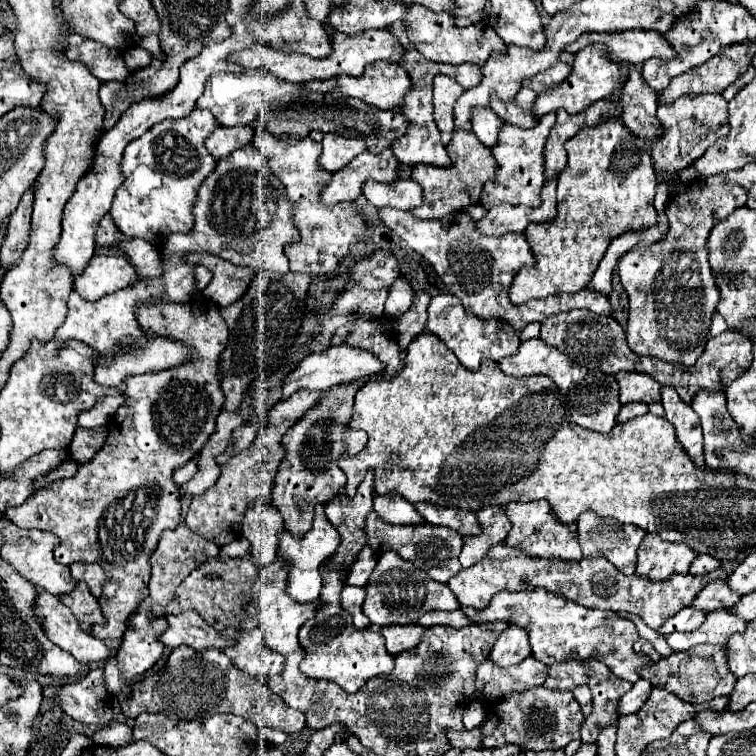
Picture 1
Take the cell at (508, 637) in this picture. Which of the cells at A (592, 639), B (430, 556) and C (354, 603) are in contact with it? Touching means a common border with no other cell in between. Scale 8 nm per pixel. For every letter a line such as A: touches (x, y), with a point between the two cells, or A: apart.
A: touches (527, 633)
B: apart
C: apart

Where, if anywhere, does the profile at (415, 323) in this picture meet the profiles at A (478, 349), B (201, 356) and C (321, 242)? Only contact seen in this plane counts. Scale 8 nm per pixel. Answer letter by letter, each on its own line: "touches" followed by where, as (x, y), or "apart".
A: touches (426, 313)
B: apart
C: apart

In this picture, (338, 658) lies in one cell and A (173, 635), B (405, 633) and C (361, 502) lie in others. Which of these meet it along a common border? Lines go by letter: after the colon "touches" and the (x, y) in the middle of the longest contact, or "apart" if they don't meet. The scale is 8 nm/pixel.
A: apart
B: touches (384, 643)
C: touches (336, 570)

